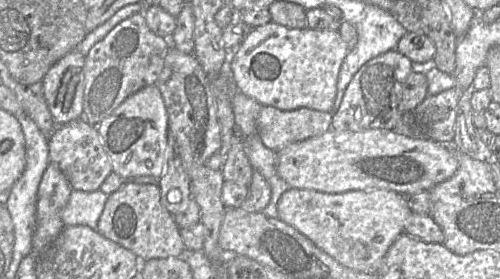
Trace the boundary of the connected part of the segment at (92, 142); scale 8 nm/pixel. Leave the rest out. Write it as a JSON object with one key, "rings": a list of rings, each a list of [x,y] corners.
{"rings":[[[82,119],[57,126],[48,137],[48,149],[50,162],[58,165],[74,190],[96,191],[112,172],[110,159],[103,148],[97,128]]]}

